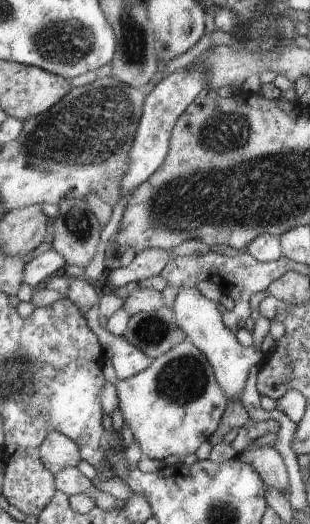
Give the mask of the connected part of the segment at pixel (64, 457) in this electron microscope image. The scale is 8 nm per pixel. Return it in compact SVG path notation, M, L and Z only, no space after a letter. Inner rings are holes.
M50 432L39 447L46 469L56 475L66 468L74 468L81 461L79 445L60 432Z

